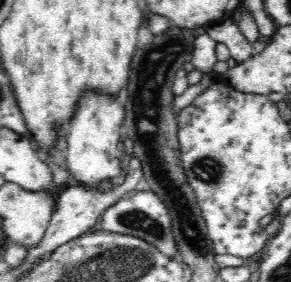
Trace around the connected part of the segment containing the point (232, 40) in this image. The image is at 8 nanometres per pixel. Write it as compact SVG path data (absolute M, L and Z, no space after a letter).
M231 17L208 26L207 34L218 44L226 45L230 52L230 58L236 60L238 64L254 54L253 44L246 39L240 28L232 22Z

